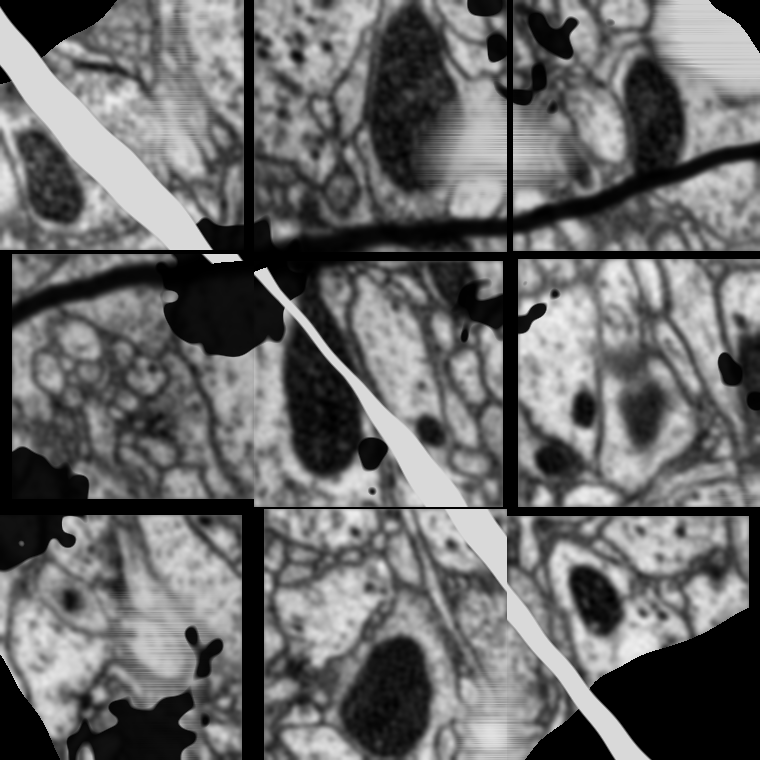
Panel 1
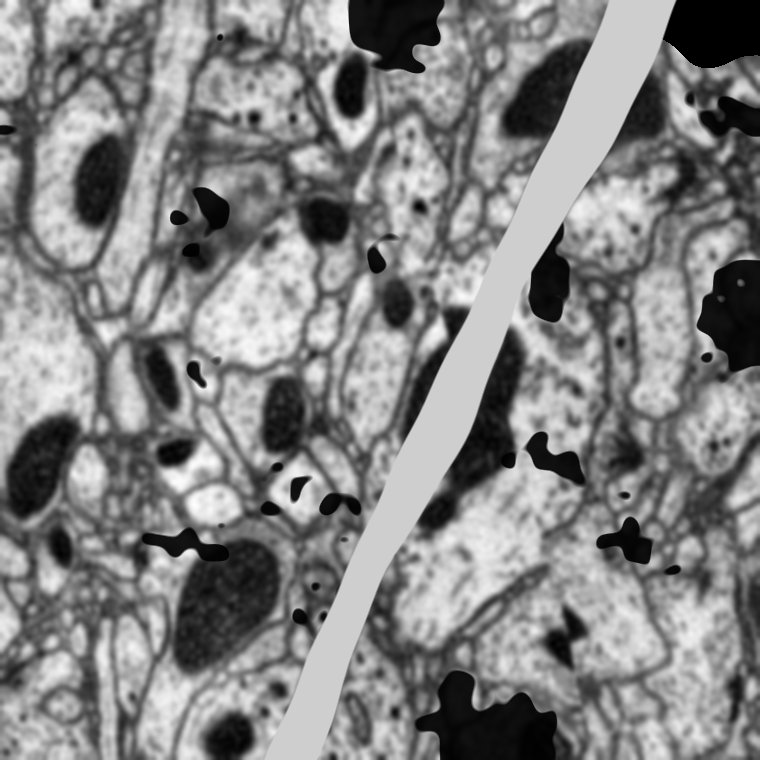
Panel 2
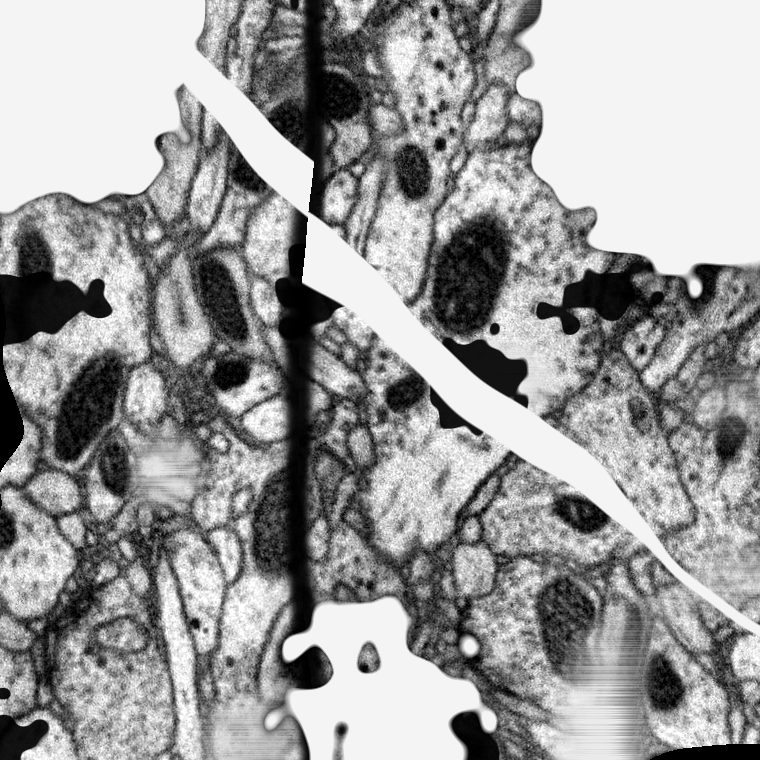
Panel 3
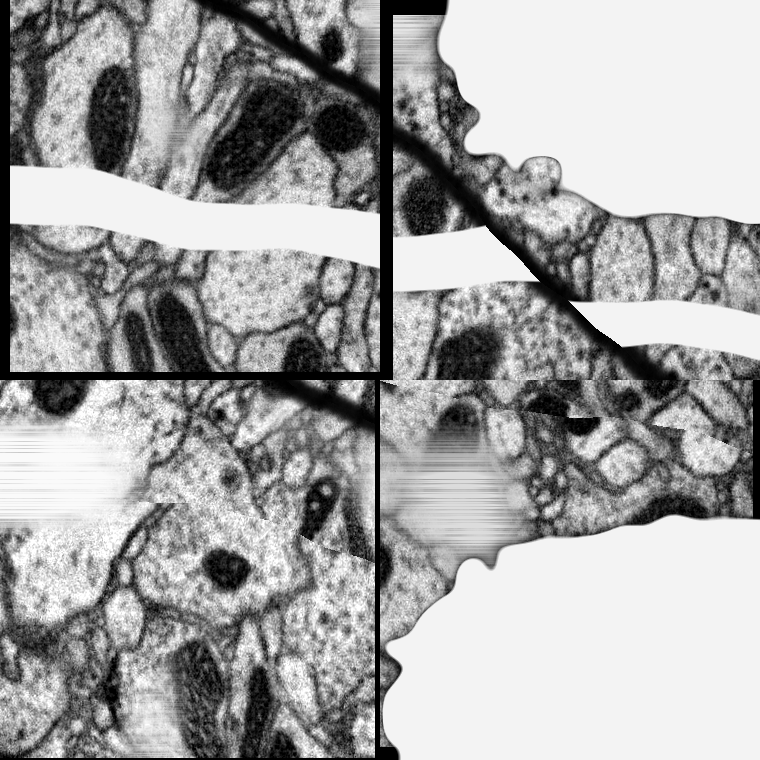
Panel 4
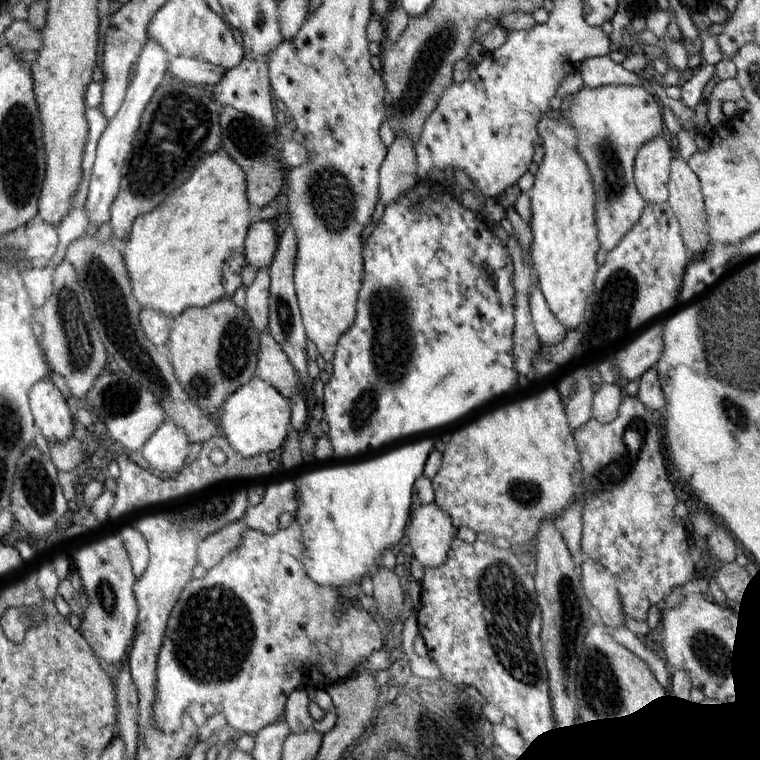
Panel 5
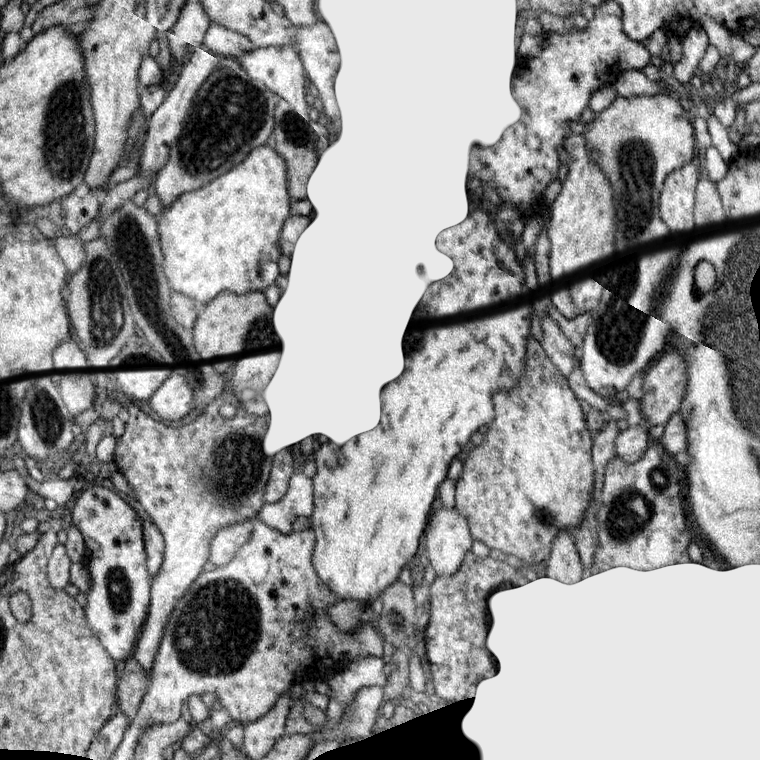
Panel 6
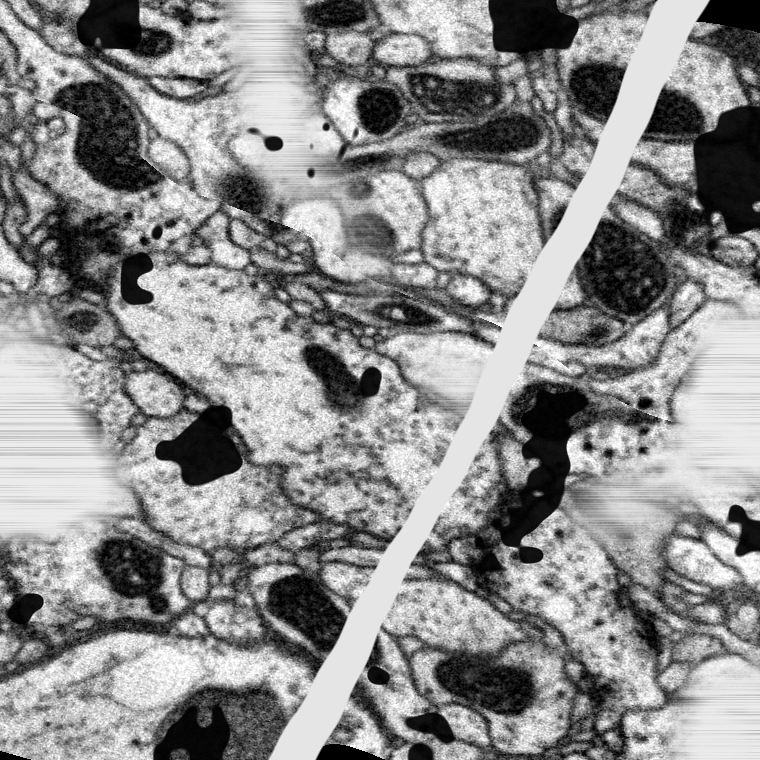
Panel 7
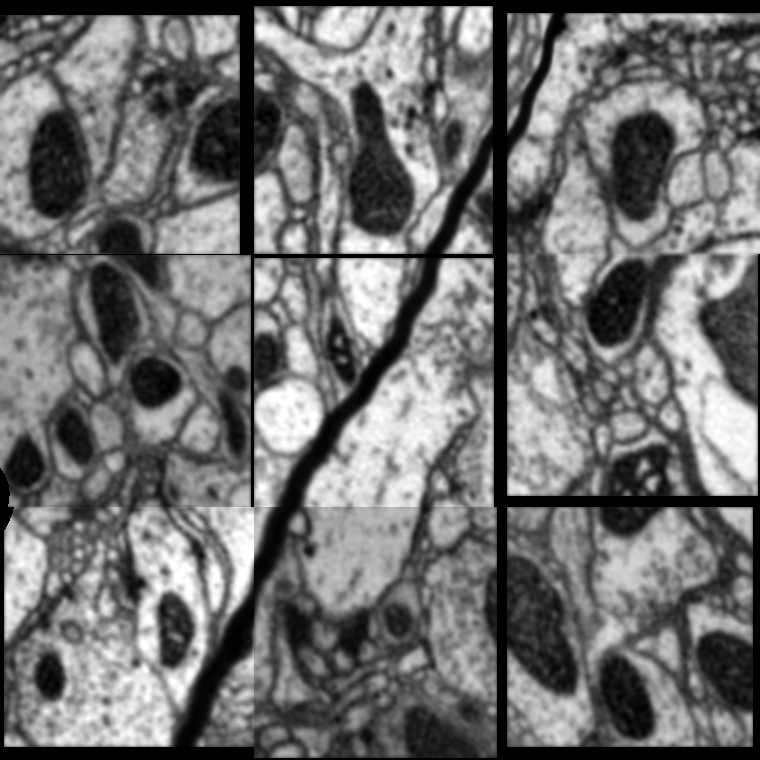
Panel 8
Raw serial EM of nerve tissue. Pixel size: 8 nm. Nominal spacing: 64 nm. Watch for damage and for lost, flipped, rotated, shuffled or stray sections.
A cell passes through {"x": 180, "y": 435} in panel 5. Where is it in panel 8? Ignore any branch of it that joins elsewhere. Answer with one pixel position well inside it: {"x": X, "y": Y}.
{"x": 200, "y": 434}

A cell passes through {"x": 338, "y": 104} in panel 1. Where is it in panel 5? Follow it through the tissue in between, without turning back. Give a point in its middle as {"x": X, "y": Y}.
{"x": 214, "y": 549}

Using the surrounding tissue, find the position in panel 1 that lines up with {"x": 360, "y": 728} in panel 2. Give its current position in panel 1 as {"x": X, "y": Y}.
{"x": 270, "y": 70}

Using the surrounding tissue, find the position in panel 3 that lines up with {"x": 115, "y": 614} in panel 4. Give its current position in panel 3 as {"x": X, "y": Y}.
{"x": 466, "y": 559}

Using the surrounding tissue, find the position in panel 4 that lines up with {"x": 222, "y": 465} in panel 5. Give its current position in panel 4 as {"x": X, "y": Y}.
{"x": 669, "y": 484}

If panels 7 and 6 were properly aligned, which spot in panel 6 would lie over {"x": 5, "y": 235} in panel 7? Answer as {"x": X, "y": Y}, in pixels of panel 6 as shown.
{"x": 331, "y": 722}

